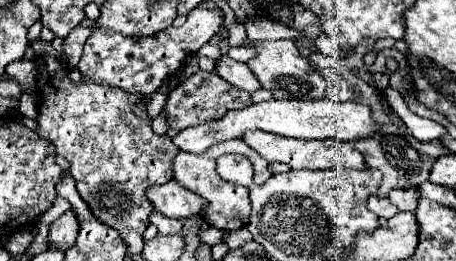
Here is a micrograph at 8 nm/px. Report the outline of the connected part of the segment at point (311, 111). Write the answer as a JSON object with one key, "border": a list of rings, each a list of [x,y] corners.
{"border":[[[270,99],[258,105],[250,105],[244,109],[228,111],[222,119],[208,121],[198,127],[188,127],[180,131],[172,141],[176,143],[178,149],[188,151],[188,153],[204,153],[208,147],[220,141],[228,139],[240,139],[246,131],[260,129],[284,137],[294,137],[294,139],[336,139],[336,141],[354,141],[354,139],[364,139],[372,137],[376,133],[376,125],[370,115],[370,107],[362,107],[360,103],[340,103],[334,99],[314,99],[314,101],[304,101],[304,99]]]}

